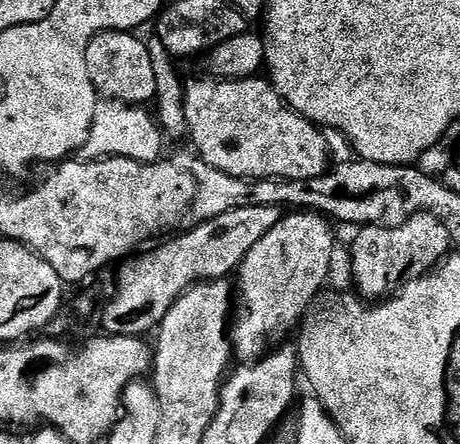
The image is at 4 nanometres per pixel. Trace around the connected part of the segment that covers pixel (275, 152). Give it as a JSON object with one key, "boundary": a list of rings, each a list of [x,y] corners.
{"boundary":[[[260,78],[202,79],[186,85],[184,102],[189,140],[195,143],[194,151],[206,164],[230,176],[242,176],[244,180],[250,181],[265,178],[274,180],[315,178],[328,171],[329,151],[326,135],[316,125],[310,124],[304,116],[298,116],[283,101],[280,89],[274,83],[266,79],[259,80]]]}

